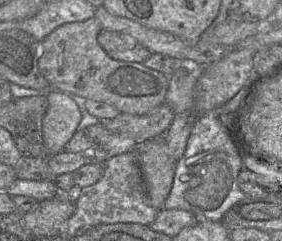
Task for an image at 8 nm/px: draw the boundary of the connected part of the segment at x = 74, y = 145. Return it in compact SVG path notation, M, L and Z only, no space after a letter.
M103 122L79 129L65 146L65 151L79 153L91 163L104 164L110 158L135 151L137 143L105 128Z

